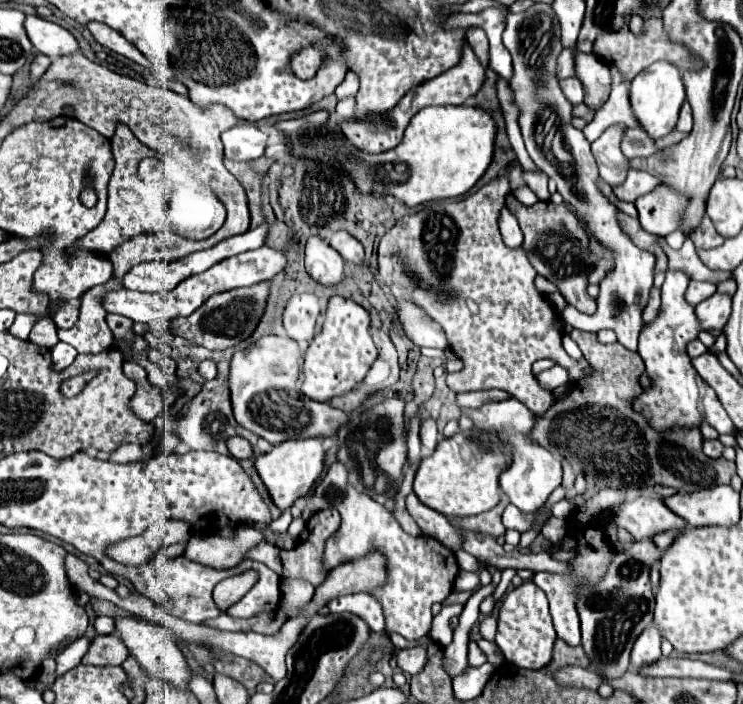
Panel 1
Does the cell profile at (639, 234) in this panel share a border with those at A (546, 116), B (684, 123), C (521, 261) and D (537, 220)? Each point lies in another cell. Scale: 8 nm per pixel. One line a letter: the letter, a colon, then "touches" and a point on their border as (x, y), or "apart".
A: touches (634, 242)
B: apart
C: apart
D: apart

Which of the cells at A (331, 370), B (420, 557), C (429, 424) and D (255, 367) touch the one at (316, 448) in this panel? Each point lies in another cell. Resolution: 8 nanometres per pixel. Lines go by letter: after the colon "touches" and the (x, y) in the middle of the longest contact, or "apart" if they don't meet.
A: apart
B: touches (315, 484)
C: apart
D: touches (299, 438)

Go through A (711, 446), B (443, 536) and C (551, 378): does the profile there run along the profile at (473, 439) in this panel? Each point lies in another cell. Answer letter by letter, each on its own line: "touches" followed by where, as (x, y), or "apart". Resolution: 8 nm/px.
A: apart
B: touches (430, 507)
C: apart

